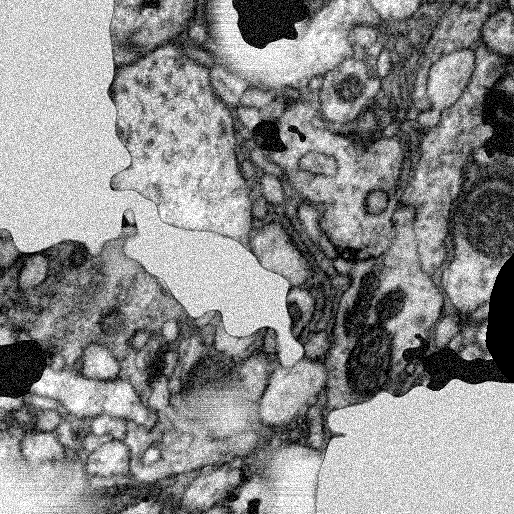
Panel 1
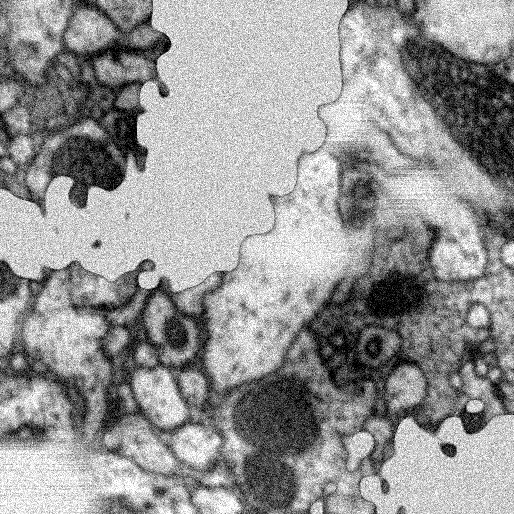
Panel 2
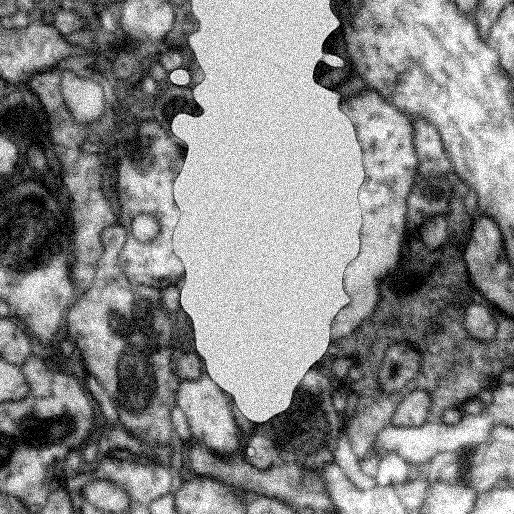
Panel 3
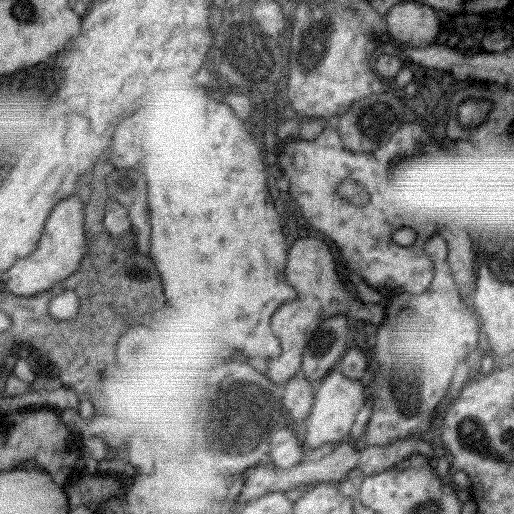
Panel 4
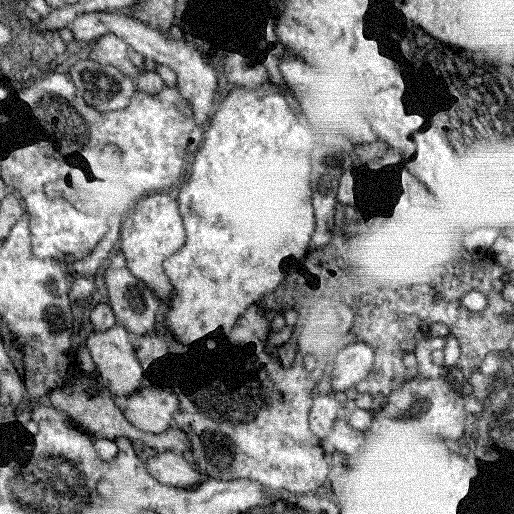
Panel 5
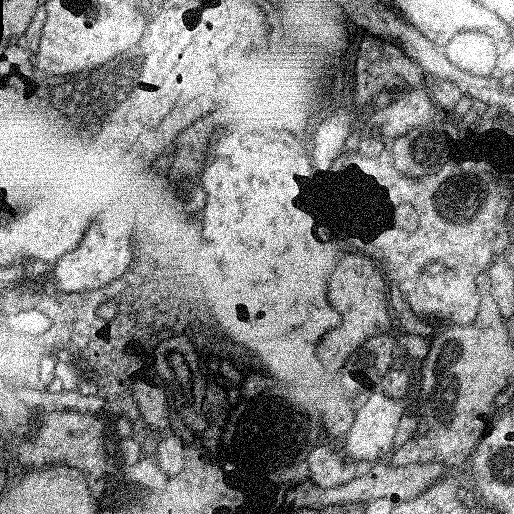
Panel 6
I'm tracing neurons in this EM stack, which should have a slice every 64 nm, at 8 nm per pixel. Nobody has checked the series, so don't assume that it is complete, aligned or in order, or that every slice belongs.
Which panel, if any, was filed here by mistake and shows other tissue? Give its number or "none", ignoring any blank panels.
none

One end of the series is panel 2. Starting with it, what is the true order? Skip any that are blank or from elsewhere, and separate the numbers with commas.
2, 5, 6, 4, 3, 1

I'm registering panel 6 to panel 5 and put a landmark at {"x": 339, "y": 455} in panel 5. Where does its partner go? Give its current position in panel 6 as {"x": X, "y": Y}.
{"x": 147, "y": 490}

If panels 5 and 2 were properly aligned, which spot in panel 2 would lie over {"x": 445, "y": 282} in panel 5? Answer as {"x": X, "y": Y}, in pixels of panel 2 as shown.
{"x": 487, "y": 299}

